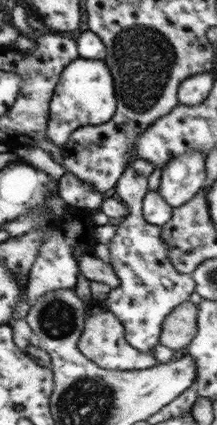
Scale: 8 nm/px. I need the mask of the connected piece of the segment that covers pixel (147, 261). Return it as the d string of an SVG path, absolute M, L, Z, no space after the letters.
M134 166L128 167L125 173L116 187L116 195L126 205L129 215L117 227L117 234L108 245L110 263L117 273L120 286L112 287L104 301L106 309L122 321L131 346L153 355L159 343L164 319L194 293L195 281L191 274L180 273L170 262L168 249L160 237L161 226L144 220L142 207L143 199L149 193L148 179L138 175Z

